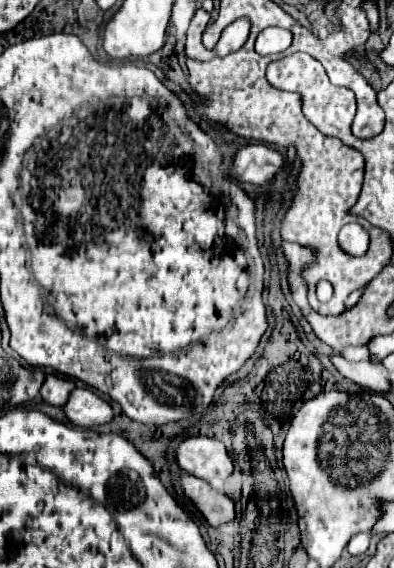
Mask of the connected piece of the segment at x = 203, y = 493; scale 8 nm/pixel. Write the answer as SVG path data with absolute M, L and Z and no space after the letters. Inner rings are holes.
M180 475L178 487L212 527L234 519L234 503L224 493L214 491L206 481L192 475Z

